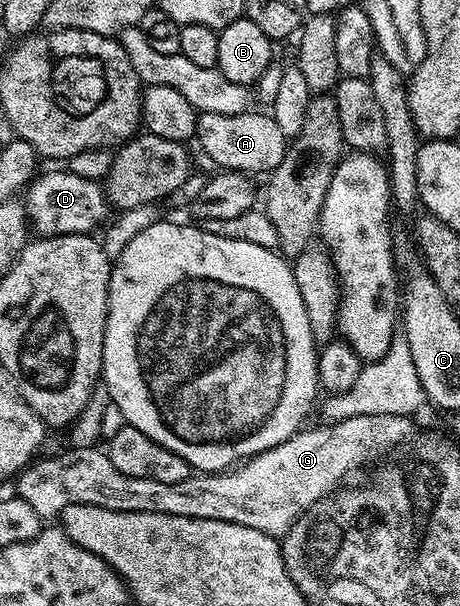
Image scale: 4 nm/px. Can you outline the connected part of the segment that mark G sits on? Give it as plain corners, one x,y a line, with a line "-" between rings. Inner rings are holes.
360,414
360,418
344,418
344,422
322,426
326,428
306,426
292,438
280,442
280,446
249,457
233,470
192,474
184,478
184,482
171,484
156,482
156,478
132,478
132,474
116,470
109,455
103,449
101,452
101,447
71,447
68,452
48,460
39,459
27,467
17,477
16,494
43,518
58,518
68,506
87,504
117,512
176,514
180,518
236,522
281,538
311,505
343,483
340,470
344,458
353,458
373,446
386,446
399,441
398,438
412,435
414,426
411,422
410,416

